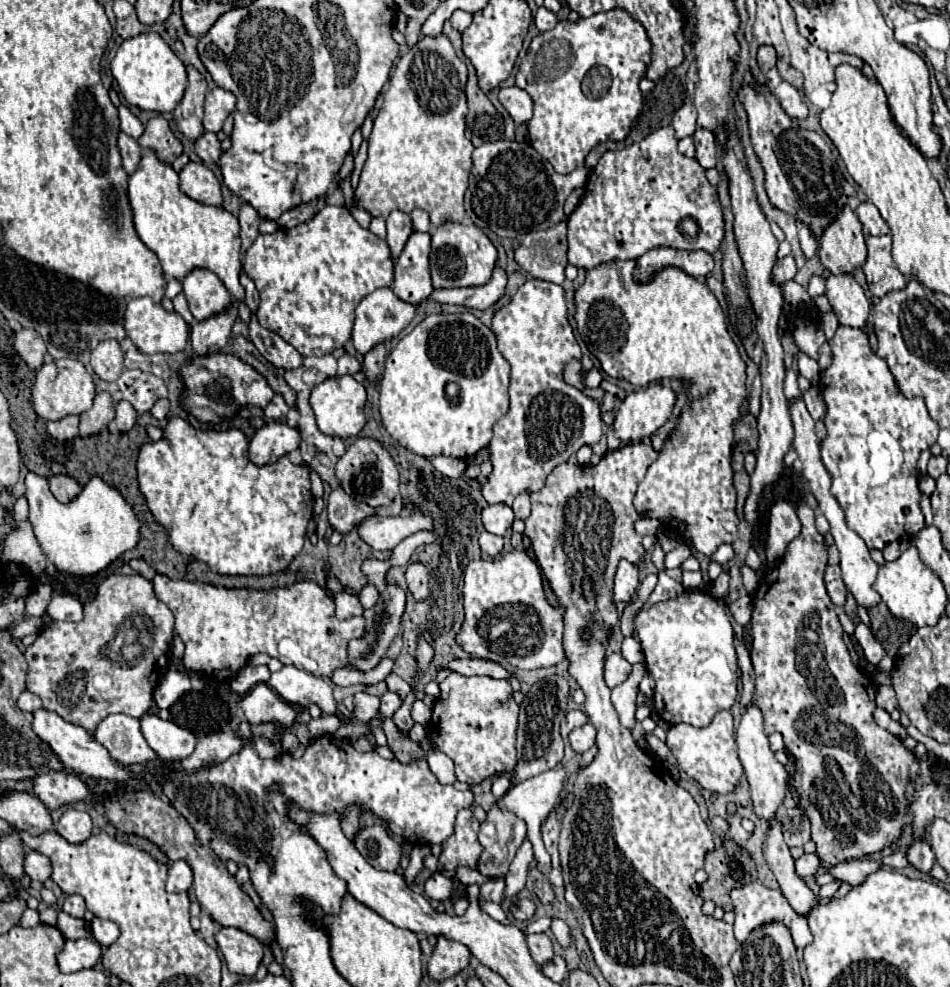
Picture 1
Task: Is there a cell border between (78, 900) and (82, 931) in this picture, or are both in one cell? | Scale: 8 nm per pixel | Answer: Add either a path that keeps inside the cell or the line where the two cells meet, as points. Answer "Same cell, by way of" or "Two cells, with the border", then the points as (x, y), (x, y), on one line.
Two cells, with the border (59, 907), (61, 907), (66, 913), (68, 913), (68, 915), (71, 915), (72, 917), (77, 917), (78, 919), (84, 918)

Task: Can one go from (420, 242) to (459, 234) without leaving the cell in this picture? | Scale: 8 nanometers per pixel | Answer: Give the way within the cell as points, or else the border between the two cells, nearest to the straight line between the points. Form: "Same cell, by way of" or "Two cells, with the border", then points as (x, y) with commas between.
Two cells, with the border (431, 232), (431, 251), (429, 256), (429, 262), (431, 280), (434, 289)

